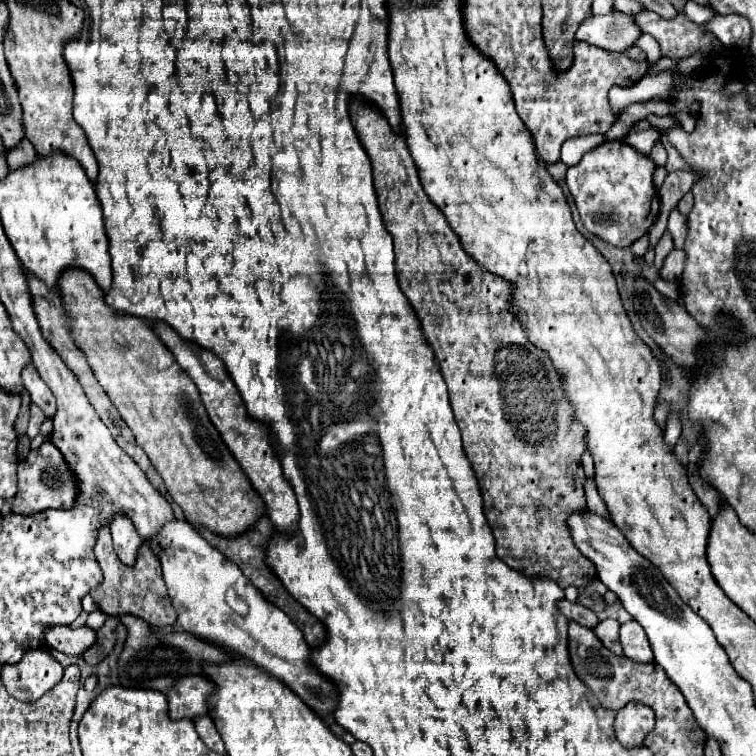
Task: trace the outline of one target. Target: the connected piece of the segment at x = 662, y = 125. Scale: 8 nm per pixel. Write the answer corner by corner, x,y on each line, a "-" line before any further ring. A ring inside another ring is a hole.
649,115
646,120
649,121
654,127
657,127
663,131
666,131
675,125
681,125
680,122
674,121
668,116
659,117
656,115

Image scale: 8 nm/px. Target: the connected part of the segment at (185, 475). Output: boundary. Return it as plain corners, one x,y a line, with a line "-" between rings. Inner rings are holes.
67,269
67,273
61,273
59,297
63,301
65,315
71,319
71,337
75,345
83,351
87,363
91,363
99,385
105,389
115,409
133,431
137,445
143,447
153,467
163,477
167,491
171,493
175,503
181,505
185,519
191,525
203,525
223,537
235,537
247,531
259,517
265,515
265,505
261,497
253,491
235,457
221,441
217,429
207,417
195,383
179,367
173,353
163,345
163,341
143,319
131,315
115,315
113,309
107,307
107,303
103,301
103,291
99,289
99,285
95,285
95,279
85,269

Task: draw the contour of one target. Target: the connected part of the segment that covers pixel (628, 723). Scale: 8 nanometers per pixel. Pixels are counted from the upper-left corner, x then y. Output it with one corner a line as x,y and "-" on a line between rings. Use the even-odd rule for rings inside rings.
629,703
625,709
617,711
615,733
625,747
643,747
643,739
653,727
655,715
645,705

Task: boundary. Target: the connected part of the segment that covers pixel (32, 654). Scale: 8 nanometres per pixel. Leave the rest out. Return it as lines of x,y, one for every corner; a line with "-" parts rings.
31,649
17,665
3,665
3,685
19,701
35,701
63,677
63,667
45,649

